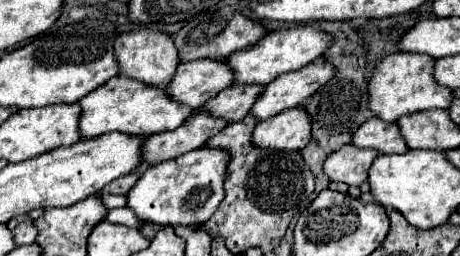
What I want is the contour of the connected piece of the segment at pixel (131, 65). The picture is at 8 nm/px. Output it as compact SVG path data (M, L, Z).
M135 29L131 33L123 33L115 41L115 55L121 65L121 73L127 77L133 77L137 81L143 81L147 85L155 85L165 89L171 81L171 77L177 71L177 65L181 63L179 51L175 49L175 43L171 35L157 31L157 29Z

